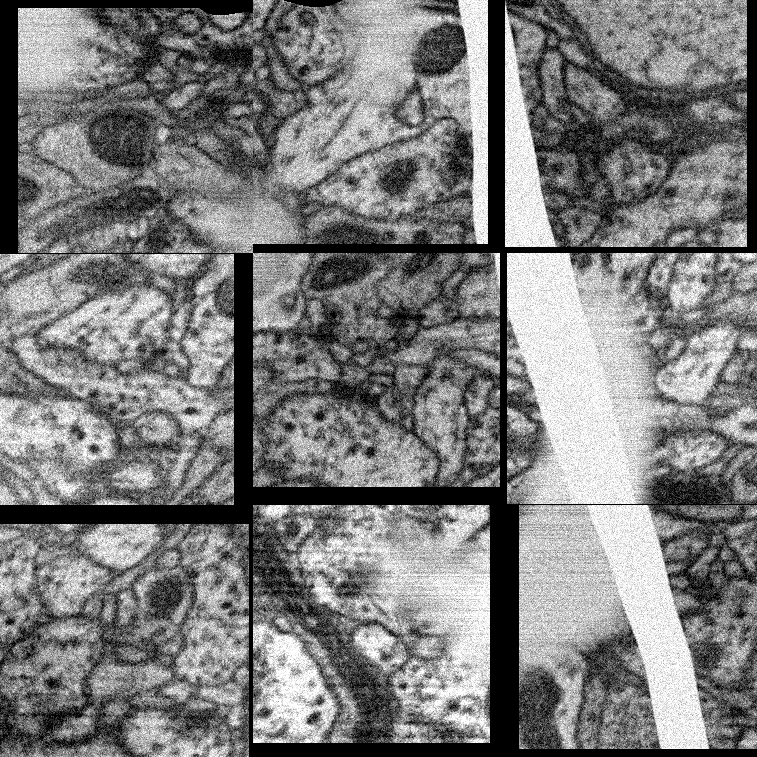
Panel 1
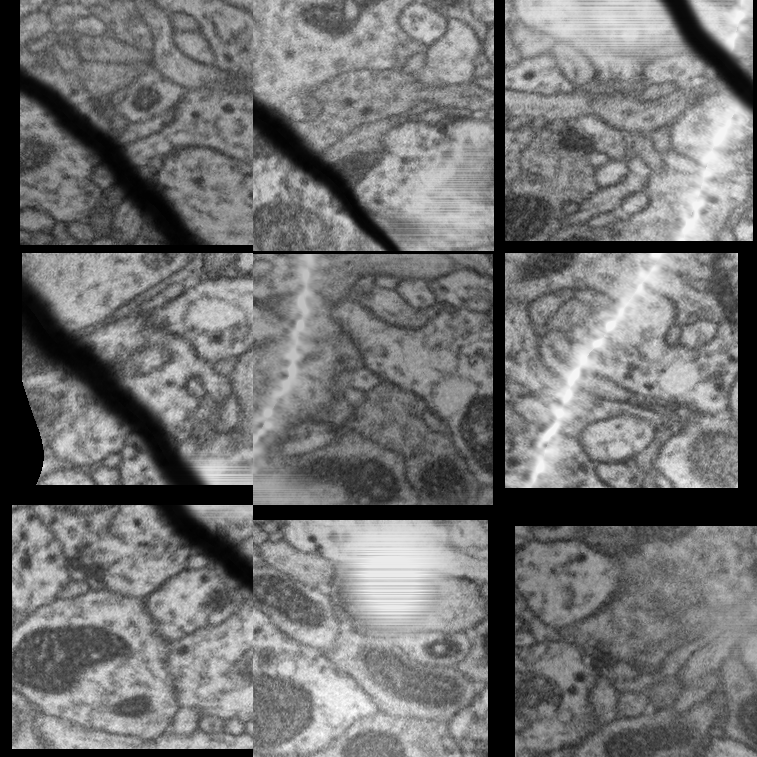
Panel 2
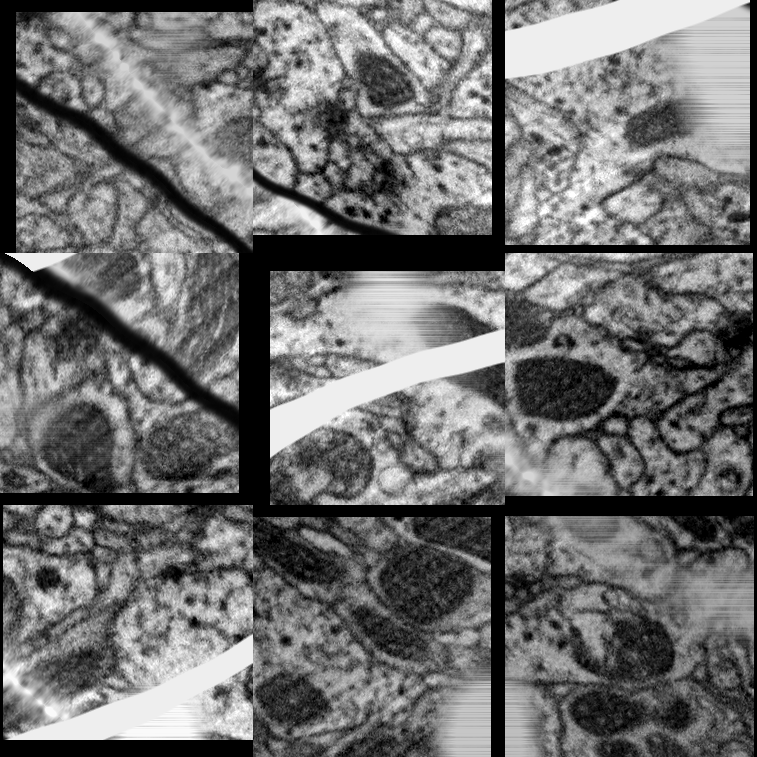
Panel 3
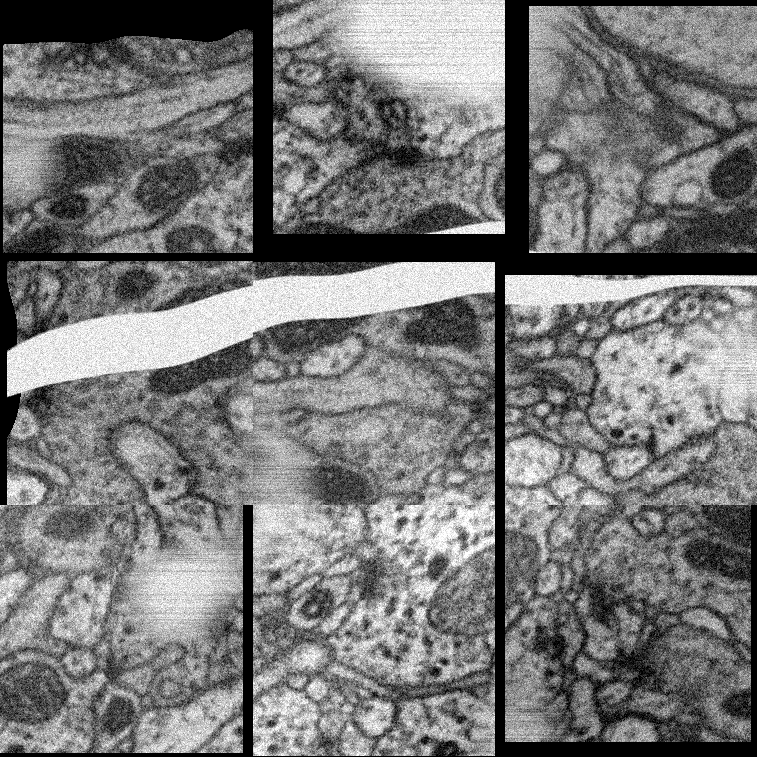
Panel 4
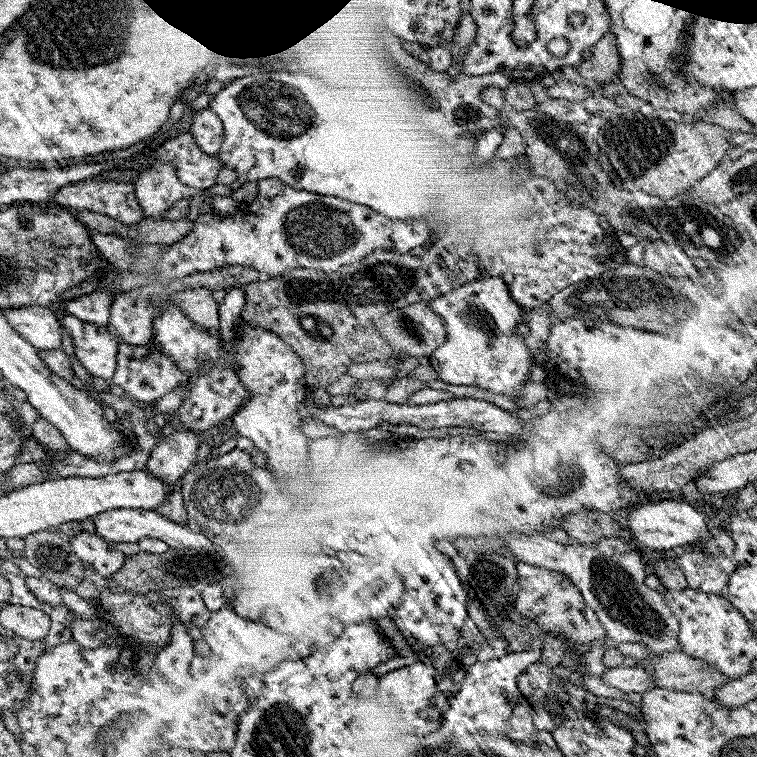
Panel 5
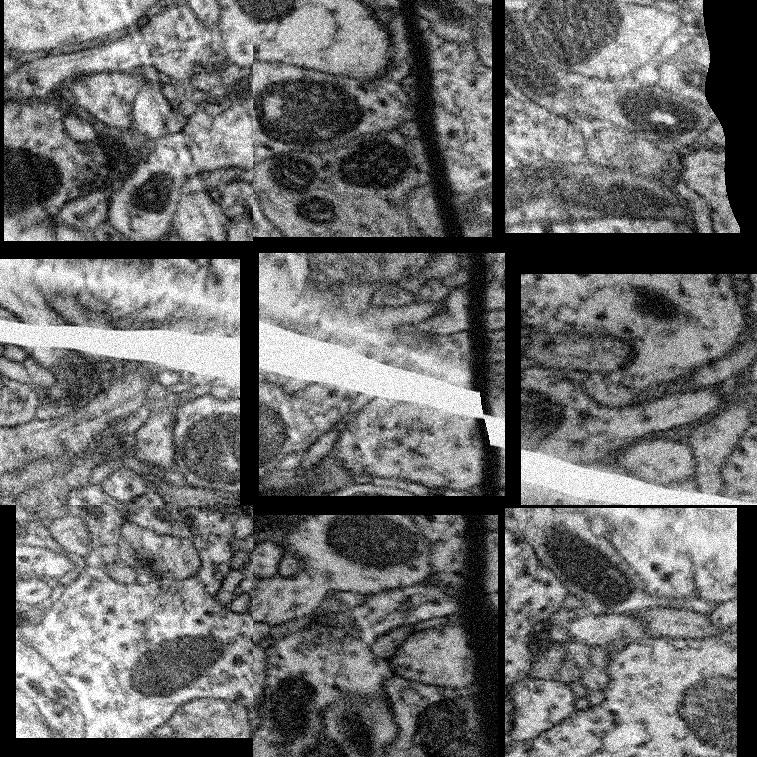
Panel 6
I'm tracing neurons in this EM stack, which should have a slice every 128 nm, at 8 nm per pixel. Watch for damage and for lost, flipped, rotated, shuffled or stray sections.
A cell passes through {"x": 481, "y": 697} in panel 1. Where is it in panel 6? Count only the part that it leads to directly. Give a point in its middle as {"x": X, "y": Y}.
{"x": 308, "y": 671}

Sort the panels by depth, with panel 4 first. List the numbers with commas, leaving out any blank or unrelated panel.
4, 2, 3, 6, 5, 1

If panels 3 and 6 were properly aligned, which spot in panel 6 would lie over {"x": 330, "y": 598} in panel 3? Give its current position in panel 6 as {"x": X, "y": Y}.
{"x": 484, "y": 47}

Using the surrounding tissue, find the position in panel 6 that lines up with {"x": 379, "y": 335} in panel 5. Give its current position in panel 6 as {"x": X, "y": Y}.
{"x": 371, "y": 218}

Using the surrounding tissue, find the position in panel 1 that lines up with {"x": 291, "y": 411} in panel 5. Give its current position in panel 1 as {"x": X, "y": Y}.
{"x": 436, "y": 350}

